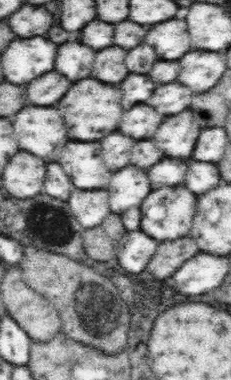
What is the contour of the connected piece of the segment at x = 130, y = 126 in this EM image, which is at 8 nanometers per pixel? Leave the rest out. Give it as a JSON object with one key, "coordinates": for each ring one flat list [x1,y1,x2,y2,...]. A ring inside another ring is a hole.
{"coordinates":[[134,105,132,109,124,111,122,121,118,125,118,131,124,135,130,135,134,139,150,139,150,137,154,137,162,119,164,119,164,115,160,115,152,107]]}

